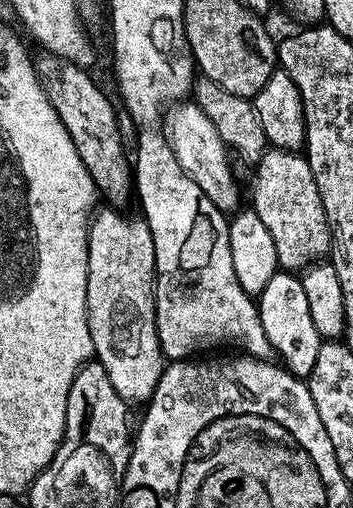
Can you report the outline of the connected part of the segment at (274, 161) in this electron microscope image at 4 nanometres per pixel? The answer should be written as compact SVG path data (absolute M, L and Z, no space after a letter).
M273 146L267 149L254 172L252 207L260 214L260 222L268 226L268 234L272 234L279 269L297 273L329 253L330 227L324 214L324 202L320 202L320 190L316 190L316 178L305 155Z

